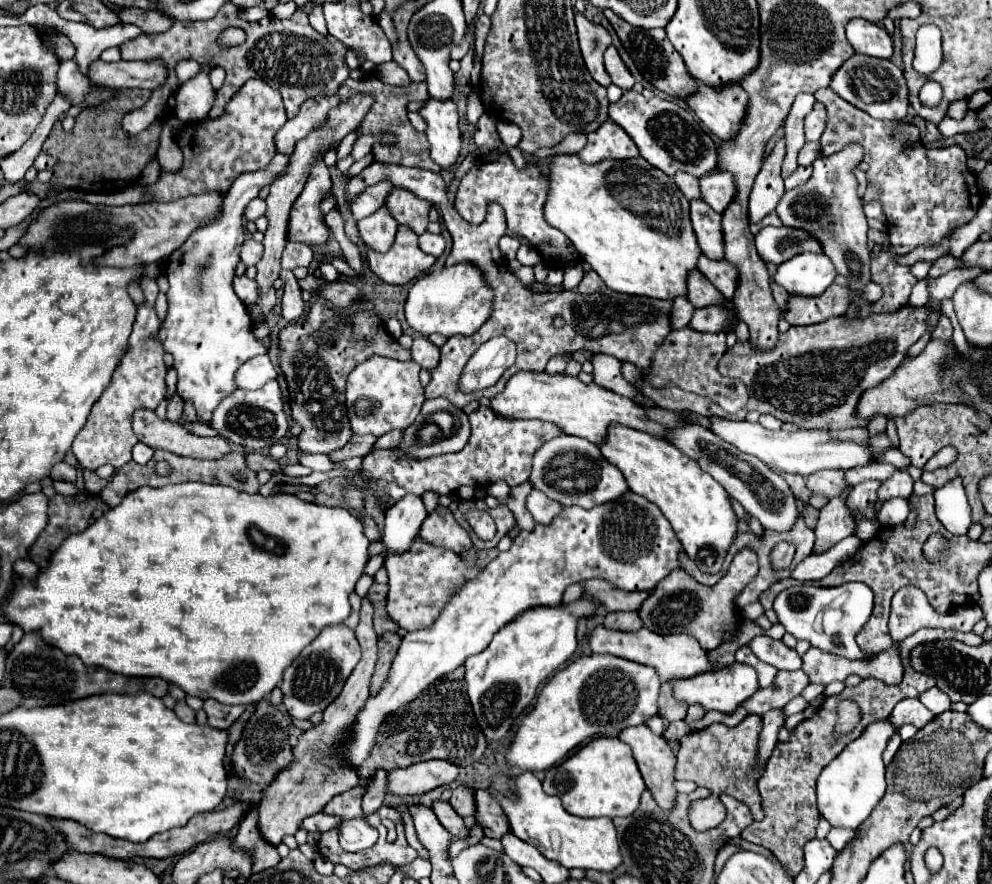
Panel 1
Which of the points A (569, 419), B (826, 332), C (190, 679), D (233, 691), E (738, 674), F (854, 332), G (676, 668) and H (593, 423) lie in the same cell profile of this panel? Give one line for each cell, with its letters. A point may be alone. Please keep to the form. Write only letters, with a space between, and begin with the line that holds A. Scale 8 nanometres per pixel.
A H
B F
C D
E
G

